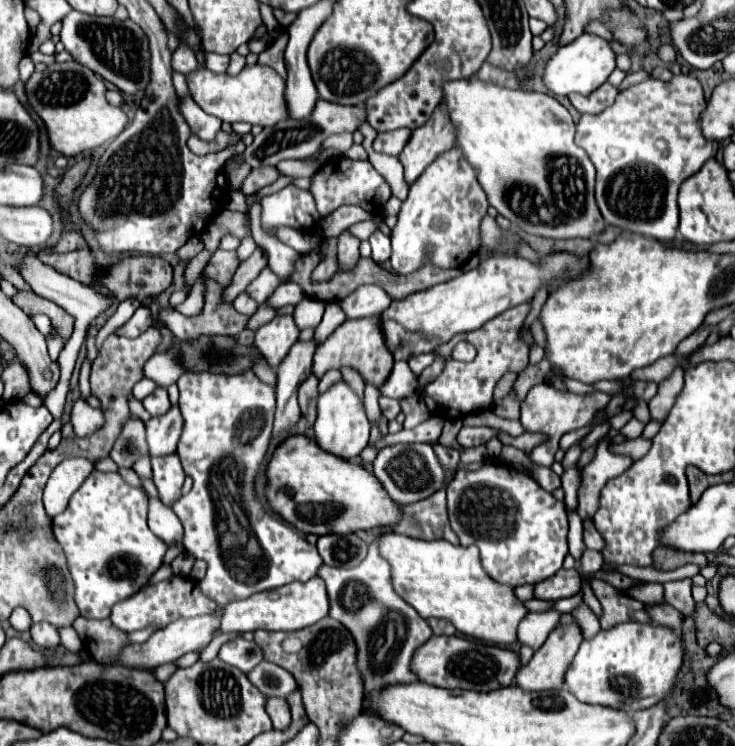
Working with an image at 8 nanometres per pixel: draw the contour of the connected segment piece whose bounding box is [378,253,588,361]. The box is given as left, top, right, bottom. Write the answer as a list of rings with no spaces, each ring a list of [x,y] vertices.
[[[568,253],[550,255],[550,257],[542,259],[540,265],[532,265],[528,259],[522,259],[522,257],[486,257],[486,259],[480,261],[478,267],[470,269],[468,273],[462,273],[460,277],[438,283],[438,285],[434,285],[430,289],[424,289],[424,291],[418,291],[418,293],[410,293],[404,299],[392,301],[392,305],[384,313],[380,313],[378,327],[380,327],[382,335],[384,335],[388,351],[394,355],[394,361],[400,361],[400,359],[408,361],[414,355],[434,351],[438,345],[446,343],[450,337],[454,337],[458,333],[468,333],[468,331],[478,329],[480,325],[484,325],[492,317],[504,313],[506,309],[512,309],[512,307],[516,307],[520,303],[528,303],[534,297],[534,293],[538,291],[538,287],[540,285],[548,287],[548,283],[554,277],[560,277],[560,275],[576,277],[586,267],[588,267],[588,257],[576,259],[576,257],[570,257]]]

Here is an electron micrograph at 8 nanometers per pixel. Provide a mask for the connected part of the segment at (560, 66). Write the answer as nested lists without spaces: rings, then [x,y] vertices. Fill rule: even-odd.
[[[584,33],[572,45],[560,47],[554,55],[550,55],[544,67],[544,83],[554,95],[570,95],[570,93],[588,95],[594,89],[598,89],[614,69],[616,69],[616,53],[612,51],[610,43],[598,35]]]

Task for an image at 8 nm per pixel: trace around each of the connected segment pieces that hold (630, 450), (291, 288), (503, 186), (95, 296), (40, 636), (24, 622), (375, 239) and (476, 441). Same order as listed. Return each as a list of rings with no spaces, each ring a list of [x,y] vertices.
[[[638,437],[638,439],[634,439],[634,441],[626,441],[626,443],[622,443],[622,451],[628,453],[634,461],[638,461],[640,457],[644,457],[644,455],[648,453],[650,445],[652,445],[652,439]]]
[[[288,283],[288,285],[280,285],[272,297],[270,297],[270,305],[274,307],[284,307],[288,303],[296,305],[305,297],[304,291],[300,287],[296,287],[296,283]]]
[[[472,77],[472,79],[458,79],[458,81],[448,81],[444,85],[444,99],[446,99],[446,107],[448,107],[448,113],[450,113],[450,119],[452,123],[456,125],[456,143],[462,147],[464,151],[464,157],[478,167],[478,181],[482,185],[482,189],[486,191],[486,197],[488,197],[488,203],[500,213],[504,215],[506,219],[512,221],[514,227],[520,227],[522,231],[530,233],[530,235],[538,235],[538,237],[548,237],[548,239],[576,239],[576,237],[582,237],[582,239],[590,239],[590,237],[596,237],[600,233],[606,231],[606,221],[600,217],[600,209],[596,205],[596,199],[594,199],[594,165],[592,161],[588,159],[586,151],[580,149],[576,143],[574,143],[574,121],[572,121],[572,115],[568,113],[568,109],[564,105],[560,105],[552,95],[546,95],[546,93],[534,93],[534,91],[512,91],[512,89],[504,89],[504,87],[498,87],[498,85],[488,85],[488,83],[482,83],[478,77]]]
[[[32,251],[24,253],[22,261],[18,263],[18,273],[24,277],[24,281],[30,285],[30,289],[32,289],[36,295],[40,295],[40,297],[44,297],[44,299],[50,299],[50,301],[56,301],[62,309],[66,309],[66,311],[76,319],[76,323],[74,323],[74,333],[72,333],[72,337],[66,341],[66,345],[64,345],[64,349],[62,349],[62,353],[60,353],[60,357],[58,357],[60,371],[62,371],[62,375],[60,375],[60,385],[56,385],[56,389],[54,389],[52,393],[48,393],[48,401],[44,403],[54,417],[62,417],[66,393],[68,393],[68,389],[70,389],[70,385],[68,385],[68,383],[70,383],[70,375],[72,375],[72,371],[74,371],[74,363],[76,363],[76,357],[78,357],[78,349],[82,347],[82,343],[84,343],[84,339],[86,339],[86,327],[90,325],[92,319],[96,319],[98,315],[102,315],[102,313],[112,305],[112,299],[110,299],[106,293],[102,293],[102,289],[82,285],[80,281],[76,281],[76,279],[72,279],[72,277],[68,277],[68,275],[56,271],[54,267],[42,263],[42,261],[36,257],[36,253],[32,253]]]
[[[48,623],[32,625],[30,633],[32,633],[32,641],[42,649],[56,649],[60,645],[60,635],[54,625],[48,625]]]
[[[14,609],[10,619],[8,619],[10,627],[16,629],[16,631],[28,631],[30,629],[30,617],[28,617],[28,611],[26,609]]]
[[[376,231],[368,241],[372,245],[372,259],[378,265],[386,263],[390,259],[390,239],[382,231]]]
[[[462,427],[458,431],[458,443],[462,447],[484,445],[490,437],[496,437],[496,431],[490,427]]]

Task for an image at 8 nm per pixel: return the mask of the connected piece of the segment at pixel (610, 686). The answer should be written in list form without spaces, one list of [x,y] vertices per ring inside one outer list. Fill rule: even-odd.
[[[620,623],[582,641],[566,673],[564,687],[582,703],[634,713],[652,707],[666,697],[678,679],[684,653],[684,639],[664,625]]]

